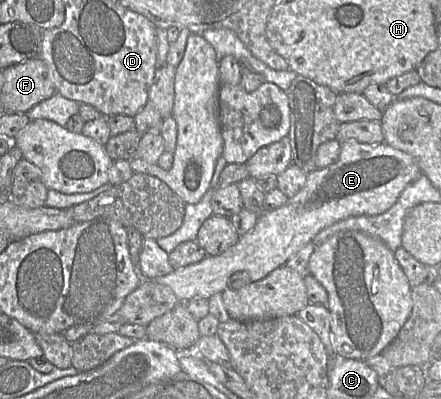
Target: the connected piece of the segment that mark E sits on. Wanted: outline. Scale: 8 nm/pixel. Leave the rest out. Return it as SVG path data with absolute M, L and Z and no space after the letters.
M348 139L342 142L336 163L309 173L304 187L295 196L280 208L260 215L255 226L240 236L234 246L220 255L206 256L198 263L174 269L151 281L171 288L181 303L223 293L230 276L237 271L247 271L252 282L258 281L285 265L324 228L349 217L386 212L402 191L422 174L414 157L385 142L367 144Z

